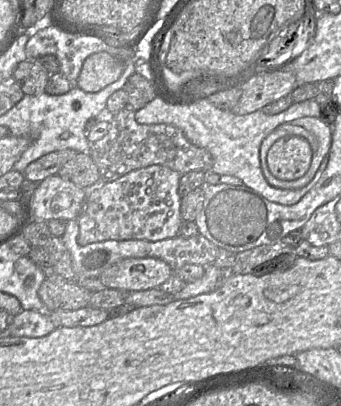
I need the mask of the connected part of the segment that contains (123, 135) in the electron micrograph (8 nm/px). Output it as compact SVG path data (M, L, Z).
M127 106L110 116L108 133L90 144L89 155L99 169L101 180L111 182L133 170L151 165L168 167L180 175L190 171L211 171L211 154L190 143L180 129L168 124L139 124L135 120L135 112Z

